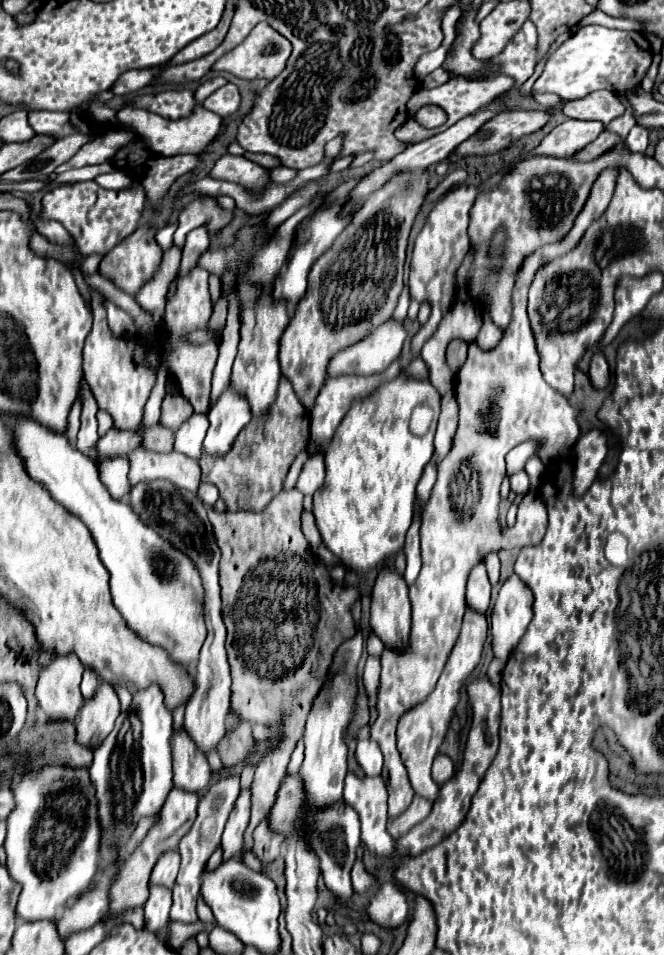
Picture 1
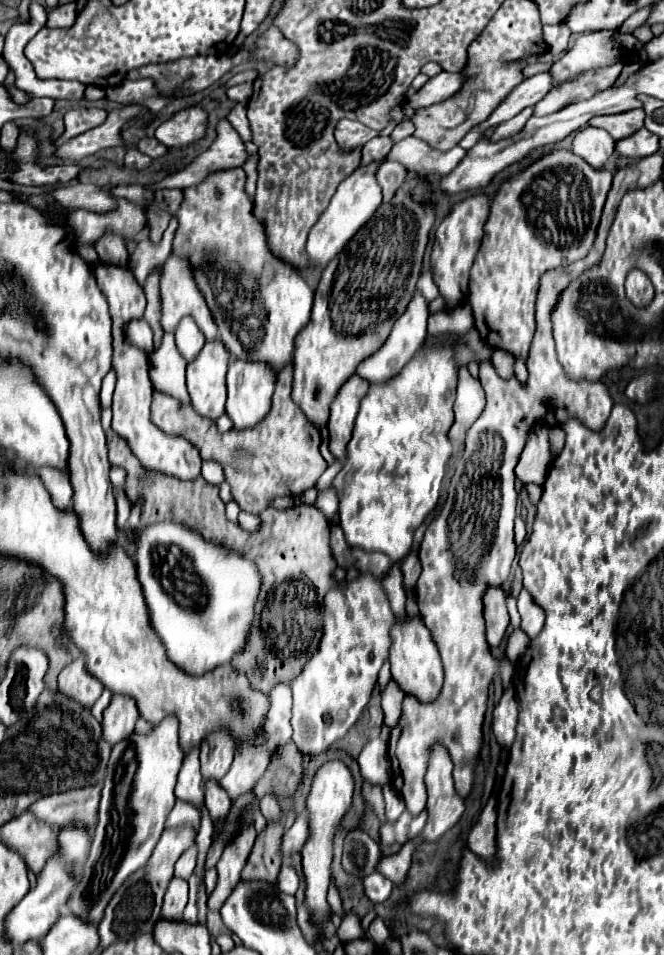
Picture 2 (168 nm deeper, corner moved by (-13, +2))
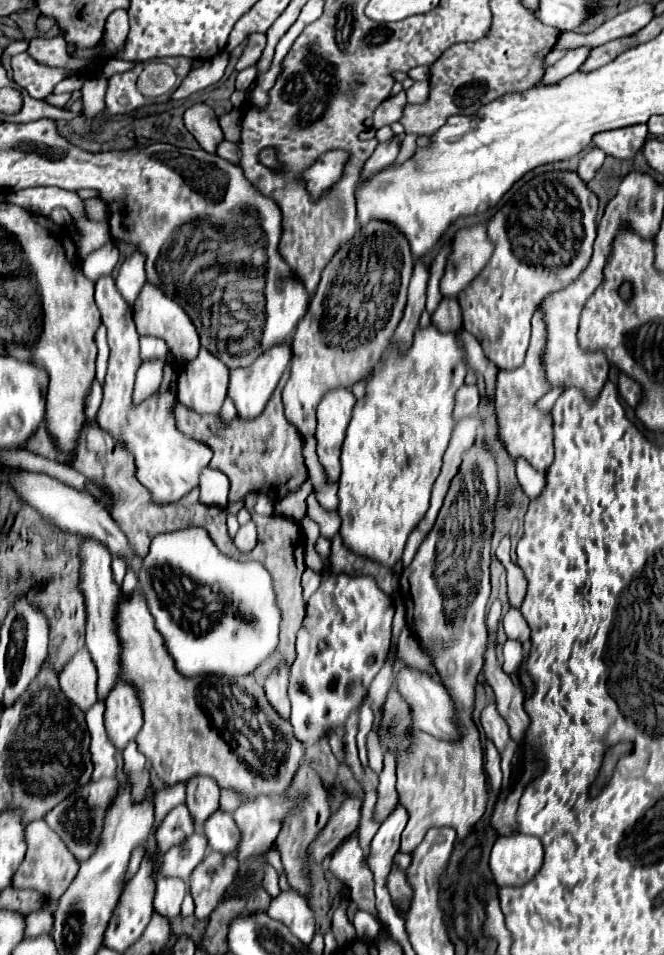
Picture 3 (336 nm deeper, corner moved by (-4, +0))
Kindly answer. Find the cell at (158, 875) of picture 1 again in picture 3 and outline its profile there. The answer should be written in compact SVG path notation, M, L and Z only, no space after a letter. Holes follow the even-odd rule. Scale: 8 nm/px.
M194 832L190 838L186 838L180 844L172 846L164 854L160 874L188 880L192 870L204 860L206 848L208 848L208 842L206 842L204 832Z

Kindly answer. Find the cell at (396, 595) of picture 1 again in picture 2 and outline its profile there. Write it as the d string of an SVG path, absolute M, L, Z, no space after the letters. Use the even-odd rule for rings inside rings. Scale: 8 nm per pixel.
M395 616L395 622L391 626L391 674L393 680L401 686L403 692L409 692L417 698L429 700L435 698L441 690L443 682L443 666L439 650L431 638L431 632L425 628L425 622L421 616Z

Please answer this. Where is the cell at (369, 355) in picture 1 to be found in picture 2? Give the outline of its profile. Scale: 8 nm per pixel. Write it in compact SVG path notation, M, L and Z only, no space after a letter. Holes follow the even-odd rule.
M415 292L413 300L409 302L407 310L403 312L401 318L397 318L397 322L393 324L393 330L389 334L389 338L385 340L385 344L371 354L369 358L365 358L359 366L357 366L357 374L361 378L367 378L371 384L373 382L387 382L389 378L393 378L397 372L401 372L401 368L415 356L415 352L423 346L423 340L427 336L427 318L429 318L429 310L427 310L427 300Z

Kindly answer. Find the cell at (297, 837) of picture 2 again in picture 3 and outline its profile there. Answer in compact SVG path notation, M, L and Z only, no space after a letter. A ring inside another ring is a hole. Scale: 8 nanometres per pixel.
M350 796L342 802L338 816L332 816L324 832L316 838L316 844L312 846L312 860L322 862L328 858L348 836L352 836L358 830L360 824L360 808L362 800L356 796Z

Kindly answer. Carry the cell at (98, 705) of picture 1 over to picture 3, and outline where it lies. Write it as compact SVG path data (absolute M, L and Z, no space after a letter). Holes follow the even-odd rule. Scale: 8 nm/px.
M120 680L106 698L106 732L118 750L124 750L142 728L142 702L132 684Z

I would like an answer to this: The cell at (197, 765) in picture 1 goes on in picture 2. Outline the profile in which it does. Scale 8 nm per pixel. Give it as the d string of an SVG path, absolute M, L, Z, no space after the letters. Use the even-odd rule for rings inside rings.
M213 778L205 780L203 782L203 792L205 792L205 806L211 812L213 822L229 812L231 798L227 796L227 790L223 790L223 786L217 780L213 780Z

